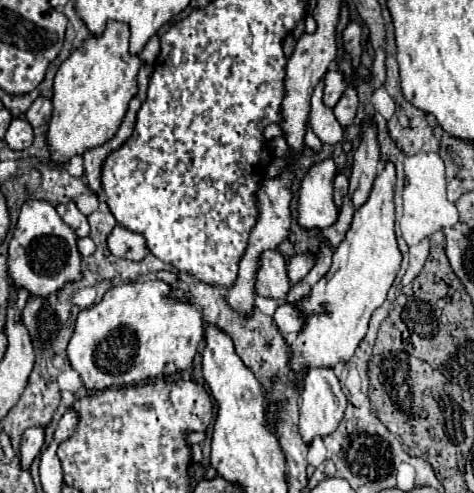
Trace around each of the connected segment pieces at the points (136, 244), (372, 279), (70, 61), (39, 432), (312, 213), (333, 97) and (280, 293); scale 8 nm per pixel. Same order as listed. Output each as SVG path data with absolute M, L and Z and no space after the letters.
M117 224L113 228L113 232L107 238L107 246L109 252L117 258L127 258L127 260L141 260L147 254L147 246L145 246L145 238L137 232L131 232L127 228L123 228L121 224Z
M387 162L373 184L369 200L355 212L345 240L335 248L329 272L301 300L305 326L289 344L289 366L297 374L297 382L311 368L335 368L337 362L347 364L367 332L373 310L385 302L401 266L401 252L393 230L393 190L395 166Z
M109 20L101 36L89 36L61 64L55 76L53 116L47 130L51 158L65 162L69 156L83 154L89 148L101 146L119 130L129 102L137 96L137 72L145 62L129 52L129 26Z
M29 428L21 438L21 468L29 470L31 462L39 456L43 446L43 428Z
M329 158L305 172L297 202L297 224L301 230L323 230L337 222L339 208L333 202L335 174L337 166Z
M333 70L327 72L325 74L323 102L329 108L333 108L339 102L339 98L341 98L341 94L343 94L345 88L347 88L347 84L345 84L345 78L343 78L341 72L333 72Z
M265 250L259 256L259 268L255 274L255 292L265 298L285 298L289 292L287 264L279 250Z

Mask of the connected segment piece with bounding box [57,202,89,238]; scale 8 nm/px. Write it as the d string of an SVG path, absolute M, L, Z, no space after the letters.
M67 202L67 204L59 204L57 206L57 214L61 216L61 220L71 226L75 230L75 234L79 238L87 236L89 234L89 224L87 224L87 218L77 210L75 202Z

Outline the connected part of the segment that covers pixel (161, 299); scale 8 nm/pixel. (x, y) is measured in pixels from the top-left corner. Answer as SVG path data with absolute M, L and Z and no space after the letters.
M163 280L127 282L109 288L99 304L79 314L75 332L67 346L67 356L71 366L81 374L87 390L121 388L147 378L169 376L185 370L193 362L197 346L203 340L203 332L205 332L203 314L197 310L197 306L191 300L173 298L171 290L173 288Z

